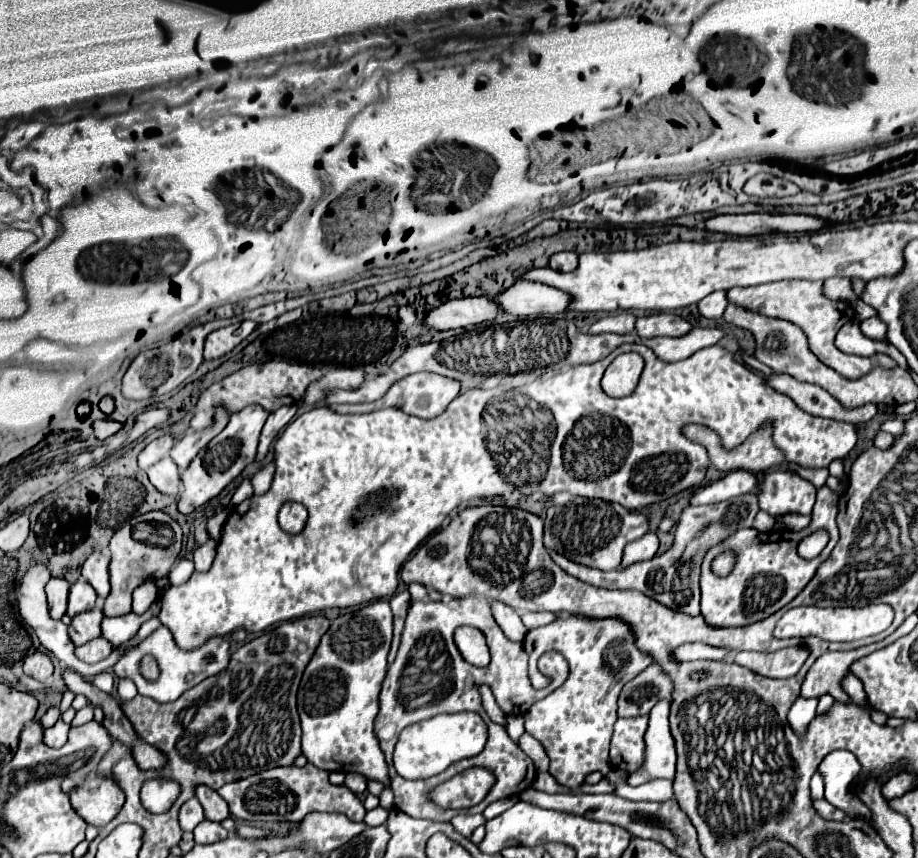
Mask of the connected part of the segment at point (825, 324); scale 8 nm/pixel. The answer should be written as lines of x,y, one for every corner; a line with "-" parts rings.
792,279
792,281
776,281
776,283
766,283
766,285
756,285
756,287
742,287
742,289
730,289
726,291
728,303
740,305
748,311
762,313
766,317
774,319
784,319
790,321
792,325
800,327
808,339
810,351
828,367
836,369
842,377
846,379
860,379
866,373
870,373
876,366
893,368
896,362
885,354
877,354
872,357
861,357
858,355
846,355
834,345
834,335
838,329
854,317
854,311
850,305
842,301
830,301
822,293
822,281
804,281
804,279

